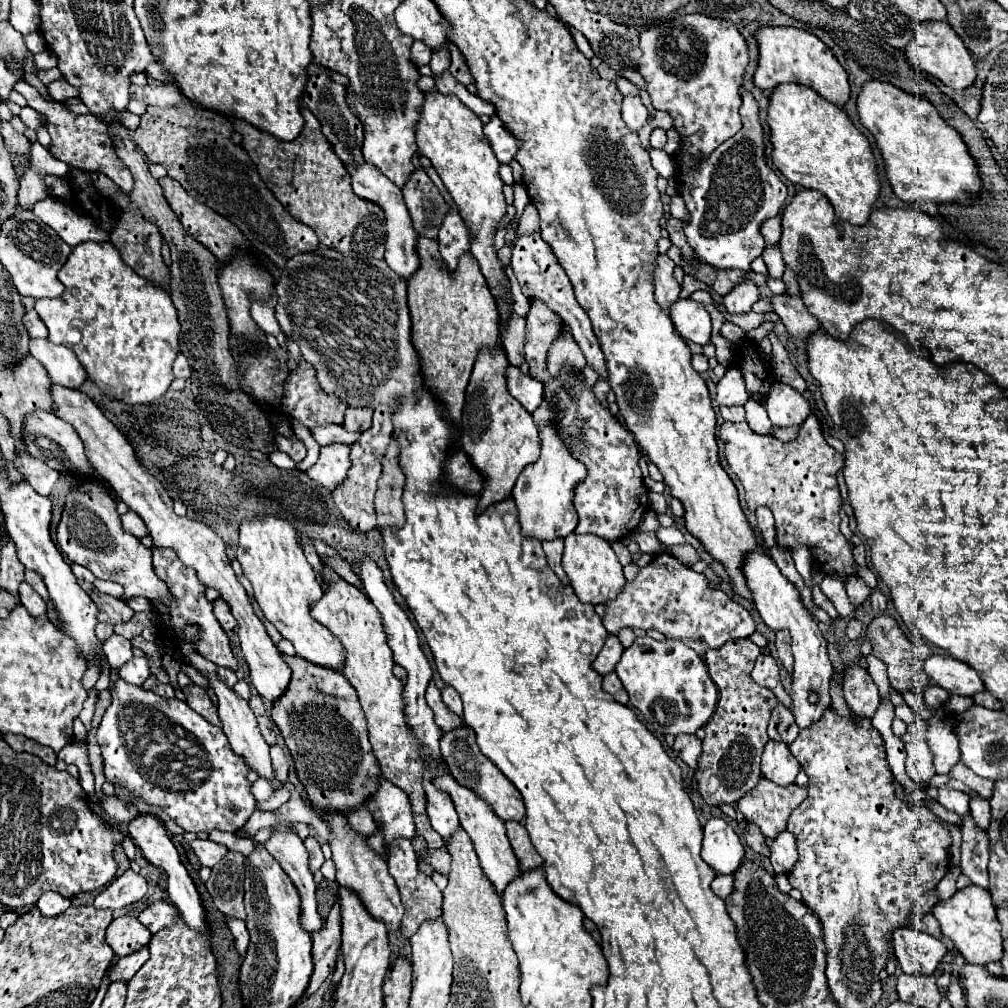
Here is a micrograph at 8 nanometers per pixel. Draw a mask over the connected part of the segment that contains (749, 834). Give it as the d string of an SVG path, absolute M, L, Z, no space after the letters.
M740 822L740 832L742 832L742 836L744 836L746 842L748 842L748 846L750 846L754 852L758 852L758 854L762 854L762 856L770 856L770 848L768 848L766 838L764 838L764 834L760 832L758 826L754 826L752 822Z

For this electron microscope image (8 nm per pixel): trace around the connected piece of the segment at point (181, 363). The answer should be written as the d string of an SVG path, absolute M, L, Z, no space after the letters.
M178 354L174 360L174 376L176 378L190 378L190 366L182 354Z

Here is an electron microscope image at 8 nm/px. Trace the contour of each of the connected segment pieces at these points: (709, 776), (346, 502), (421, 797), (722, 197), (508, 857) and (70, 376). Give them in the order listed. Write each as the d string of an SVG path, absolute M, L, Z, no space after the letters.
M750 638L728 640L720 648L704 654L710 678L718 686L718 704L716 712L704 726L704 752L700 756L696 780L702 798L712 806L722 806L726 802L736 804L736 800L752 790L760 780L760 758L768 742L766 728L770 712L778 704L774 692L756 684L750 676L754 662L760 654L760 648Z
M386 408L374 410L372 426L360 434L360 440L352 446L350 452L350 470L348 476L338 488L332 492L332 500L340 514L346 518L346 522L356 532L370 532L376 528L376 512L374 512L374 494L378 490L378 478L382 476L382 458L392 438L392 424L390 424L390 412Z
M322 564L322 568L324 568L322 574L324 574L326 588L324 588L322 598L310 604L310 612L320 624L324 624L340 640L340 644L346 650L342 674L358 692L358 698L368 722L372 752L380 762L382 776L408 794L412 802L412 810L414 810L416 834L424 836L430 848L440 848L444 840L438 836L438 832L434 832L434 828L430 826L430 818L426 816L426 790L422 786L424 762L418 750L420 744L418 744L416 734L408 726L408 718L404 712L404 706L406 706L404 684L392 674L394 658L392 658L390 646L386 644L386 634L382 628L382 620L378 616L378 610L374 608L370 598L362 590L358 590L356 586L340 578L328 564Z
M742 92L742 130L722 142L712 154L694 160L686 154L680 166L678 194L684 198L690 218L682 224L684 234L698 260L718 270L750 272L754 258L766 246L760 226L782 212L786 184L766 164L764 130L758 116L758 102L750 92Z
M446 768L446 772L444 772L442 776L438 776L432 784L434 784L438 790L442 788L442 792L450 794L450 798L452 798L452 802L454 802L454 806L456 806L456 812L458 812L458 816L460 816L460 820L462 820L462 828L468 832L468 836L470 836L470 840L472 840L472 844L474 844L474 850L476 850L476 854L478 854L478 858L480 858L480 866L482 866L484 874L486 874L488 880L494 884L496 892L502 894L504 888L510 884L510 880L514 880L514 878L520 874L520 872L518 872L518 860L516 860L516 856L514 856L514 852L512 852L512 848L510 848L510 842L508 842L508 838L506 838L504 820L498 818L498 816L494 814L494 810L490 808L490 804L488 804L486 800L478 798L476 792L472 792L470 788L460 786L460 784L454 780L454 776L450 774L448 768Z
M32 338L30 354L46 368L52 384L80 388L80 384L86 378L84 368L80 366L76 354L68 346L58 346L48 338L46 340Z

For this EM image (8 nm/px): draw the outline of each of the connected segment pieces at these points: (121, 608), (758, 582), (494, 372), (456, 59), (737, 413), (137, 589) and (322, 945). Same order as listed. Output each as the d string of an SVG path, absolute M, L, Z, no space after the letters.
M80 580L82 588L86 592L90 592L90 596L94 596L94 602L98 604L100 608L100 616L98 620L100 622L110 622L110 624L124 624L124 622L130 622L132 616L134 616L134 610L130 606L126 606L120 598L114 598L114 596L108 596L108 594L102 594L94 588L94 584L86 582L86 580Z
M756 548L754 552L744 556L742 574L752 592L754 606L768 628L774 632L788 630L792 636L792 652L794 652L794 676L792 676L792 702L794 716L800 728L812 726L822 714L830 708L830 676L832 662L828 658L828 642L814 620L814 616L802 604L800 590L780 572L776 562L764 552L764 548Z
M502 344L496 348L482 348L476 356L476 364L466 388L466 404L460 420L460 446L470 456L472 464L486 478L486 488L480 494L480 508L504 500L522 472L522 468L540 456L540 434L532 420L532 414L510 396L506 386L506 370L510 362Z
M450 42L450 44L448 44L448 48L450 48L450 54L452 54L452 66L450 66L450 74L452 74L452 76L454 76L458 82L462 82L464 86L472 84L472 82L474 82L474 78L472 78L470 68L468 68L468 64L466 64L466 60L464 60L462 52L458 50L458 46Z
M720 406L720 414L724 420L730 420L730 422L742 422L744 420L744 408L742 406Z
M86 482L80 492L66 496L66 508L56 528L56 544L70 562L86 566L96 578L122 584L126 598L144 596L148 600L174 600L164 580L160 580L154 572L152 548L146 548L138 538L122 530L116 502L110 498L102 482Z
M340 900L332 906L324 926L312 932L312 956L314 956L314 976L306 988L306 996L314 994L318 986L334 972L336 960L342 948L342 922L340 922Z

